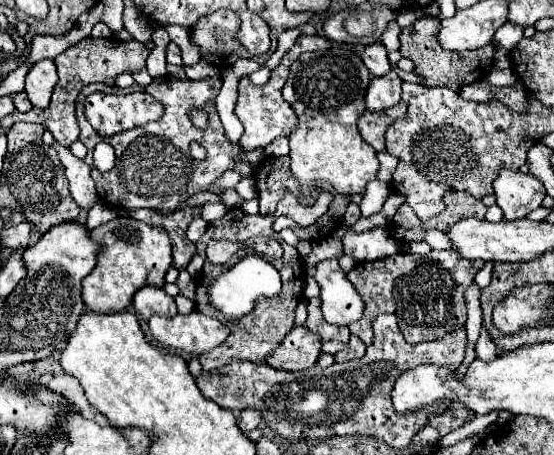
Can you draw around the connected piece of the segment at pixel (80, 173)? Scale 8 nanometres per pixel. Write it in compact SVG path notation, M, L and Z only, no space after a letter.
M48 130L43 133L43 143L47 143L49 147L53 147L59 153L59 159L61 159L61 163L65 167L65 175L69 179L71 195L77 201L77 205L83 207L83 209L89 209L97 201L95 183L93 183L91 173L89 173L91 167L83 159L77 159L67 147L59 145Z

